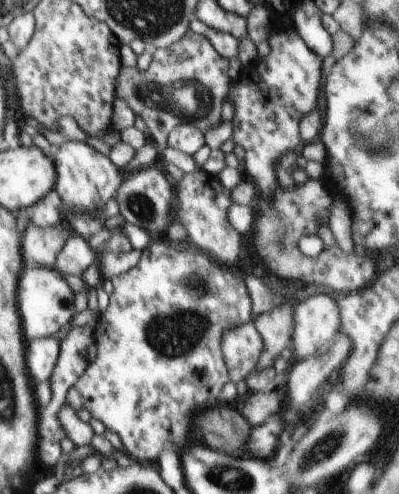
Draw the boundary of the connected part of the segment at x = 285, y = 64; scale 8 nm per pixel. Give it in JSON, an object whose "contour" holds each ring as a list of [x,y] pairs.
{"contour":[[[272,31],[268,37],[268,42],[271,49],[270,53],[258,57],[255,64],[244,69],[240,79],[232,81],[232,83],[237,83],[237,86],[231,89],[231,93],[226,99],[234,105],[231,139],[246,152],[244,155],[245,174],[256,181],[261,197],[266,197],[272,201],[272,195],[276,191],[276,179],[280,175],[276,164],[284,155],[298,149],[301,141],[300,120],[316,107],[320,80],[324,79],[325,76],[322,73],[323,59],[314,55],[314,51],[310,51],[298,32]]]}

